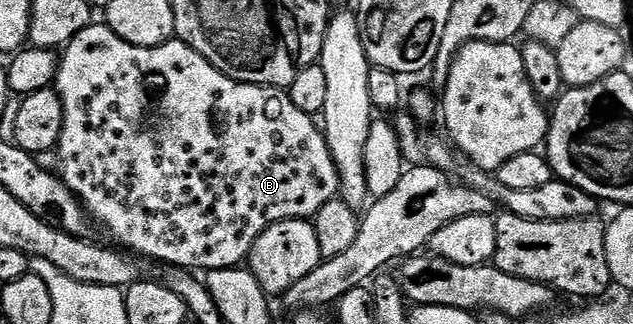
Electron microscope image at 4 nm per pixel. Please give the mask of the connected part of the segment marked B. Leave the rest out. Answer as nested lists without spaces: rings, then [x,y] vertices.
[[[104,23],[88,25],[86,29],[79,31],[79,35],[75,35],[75,39],[71,39],[69,44],[64,46],[63,52],[59,57],[55,88],[57,94],[61,97],[61,102],[63,103],[63,131],[61,132],[61,138],[57,140],[57,148],[55,150],[55,158],[57,157],[58,163],[61,164],[61,169],[59,168],[59,176],[61,180],[65,182],[65,186],[81,201],[90,218],[92,218],[100,228],[102,225],[102,227],[118,241],[114,241],[118,246],[124,247],[126,250],[132,251],[134,254],[140,255],[142,258],[150,259],[149,257],[154,257],[157,261],[166,261],[166,263],[169,264],[169,267],[176,267],[186,271],[236,269],[246,260],[246,258],[248,258],[251,247],[255,243],[255,239],[259,239],[259,235],[263,235],[263,231],[267,231],[267,227],[271,227],[280,221],[311,219],[319,211],[319,207],[323,207],[323,203],[334,200],[334,198],[340,194],[341,184],[339,183],[339,175],[337,174],[335,163],[331,159],[331,151],[325,142],[324,132],[319,128],[318,122],[317,125],[313,122],[316,120],[314,120],[310,114],[299,111],[295,107],[295,103],[291,103],[288,92],[272,88],[268,85],[244,85],[242,81],[231,79],[227,75],[220,73],[219,70],[208,61],[208,59],[203,55],[196,53],[190,45],[184,45],[182,41],[174,39],[167,42],[166,45],[160,45],[154,49],[135,47],[131,43],[119,39],[119,35],[115,35],[115,31],[111,31],[108,25]]]

